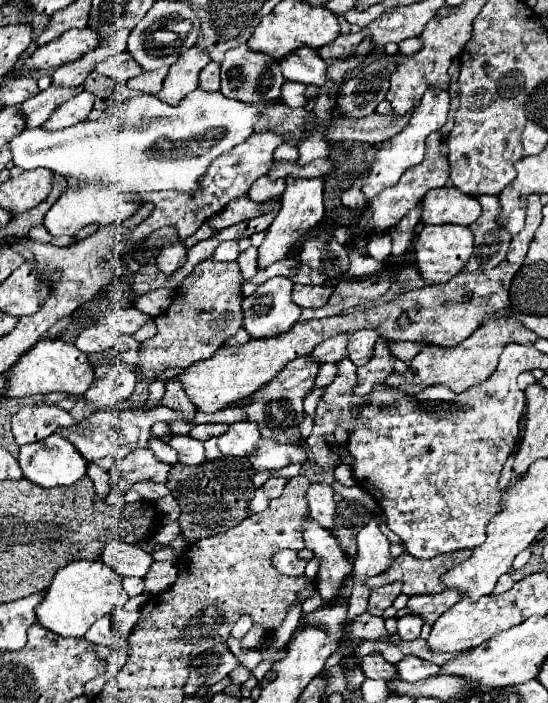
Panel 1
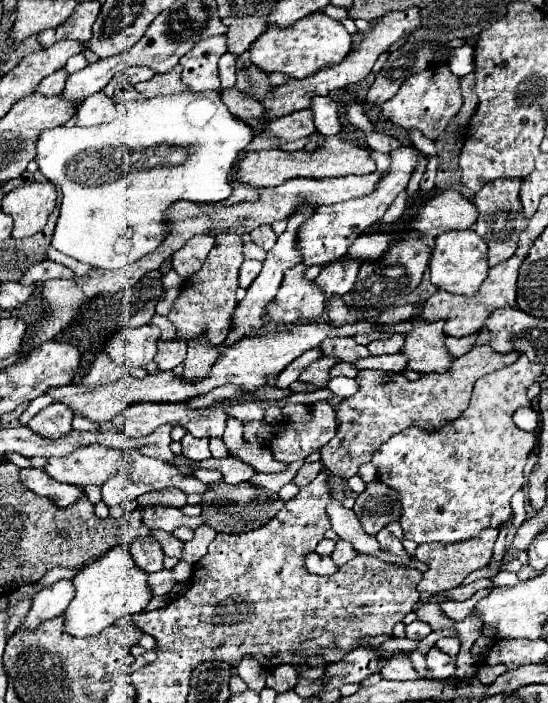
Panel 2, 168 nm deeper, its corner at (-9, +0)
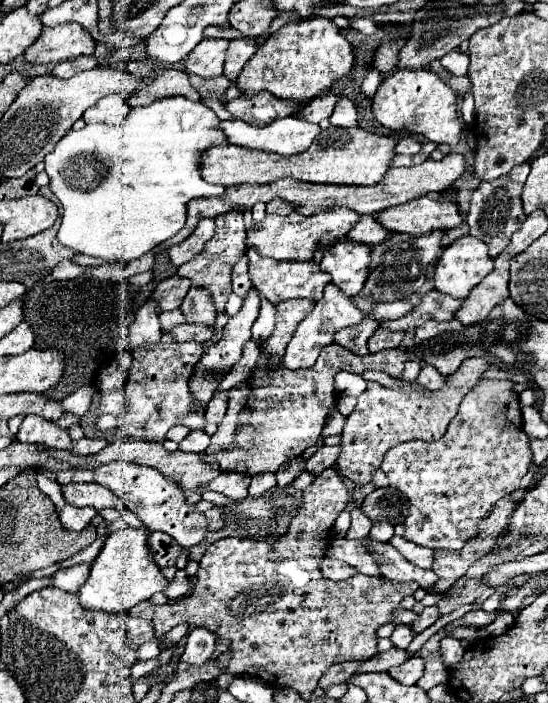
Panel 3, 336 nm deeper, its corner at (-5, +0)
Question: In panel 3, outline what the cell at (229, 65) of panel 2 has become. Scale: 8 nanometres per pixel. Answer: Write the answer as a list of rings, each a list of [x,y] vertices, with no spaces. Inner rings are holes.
[[[232,40],[230,48],[226,52],[226,62],[224,62],[224,76],[234,82],[238,78],[238,74],[242,72],[242,68],[246,66],[246,62],[258,52],[258,44],[256,42],[248,42],[248,40]]]

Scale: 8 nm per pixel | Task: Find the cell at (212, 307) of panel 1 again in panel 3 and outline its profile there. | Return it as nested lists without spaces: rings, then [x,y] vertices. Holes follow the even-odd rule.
[[[230,210],[230,212],[222,214],[222,216],[216,216],[216,232],[206,242],[200,256],[194,256],[190,262],[186,262],[186,264],[182,264],[178,268],[178,276],[192,280],[192,286],[204,286],[204,288],[208,288],[212,292],[216,310],[224,310],[228,294],[232,292],[230,274],[232,274],[234,264],[246,254],[244,238],[246,238],[246,226],[244,226],[240,210]]]

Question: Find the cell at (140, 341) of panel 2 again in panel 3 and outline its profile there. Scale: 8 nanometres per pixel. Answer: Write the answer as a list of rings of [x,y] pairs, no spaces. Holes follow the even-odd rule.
[[[150,296],[144,306],[136,312],[136,320],[130,326],[130,338],[128,338],[128,348],[134,350],[138,346],[146,346],[152,348],[152,344],[158,342],[158,336],[162,334],[160,328],[160,308],[158,302],[154,302],[154,298]]]

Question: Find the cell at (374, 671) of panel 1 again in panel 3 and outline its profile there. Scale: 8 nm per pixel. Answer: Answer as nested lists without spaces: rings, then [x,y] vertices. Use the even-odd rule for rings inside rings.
[[[412,656],[412,658],[406,660],[404,664],[392,666],[392,668],[388,670],[388,674],[390,674],[394,680],[398,680],[400,684],[412,686],[412,684],[416,684],[416,682],[422,678],[422,674],[424,674],[424,660],[418,658],[418,656]]]

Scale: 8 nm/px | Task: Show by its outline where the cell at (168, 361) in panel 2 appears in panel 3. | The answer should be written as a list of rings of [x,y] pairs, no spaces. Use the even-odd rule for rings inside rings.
[[[162,332],[162,338],[154,344],[154,348],[134,350],[130,378],[124,387],[126,398],[130,400],[130,410],[120,422],[120,426],[130,436],[150,442],[162,442],[166,438],[166,432],[176,424],[184,424],[190,428],[206,426],[206,420],[202,420],[204,412],[194,410],[194,402],[188,390],[188,376],[194,372],[194,366],[200,360],[202,352],[202,344],[176,342],[168,332]]]

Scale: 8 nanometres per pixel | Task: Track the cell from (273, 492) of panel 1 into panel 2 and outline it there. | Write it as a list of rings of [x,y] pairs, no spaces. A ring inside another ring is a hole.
[[[312,462],[312,464],[304,464],[300,470],[298,470],[298,474],[296,474],[296,478],[292,480],[296,486],[306,486],[306,484],[310,484],[316,476],[318,476],[318,472],[320,472],[320,468],[322,468],[322,464],[320,462]]]

